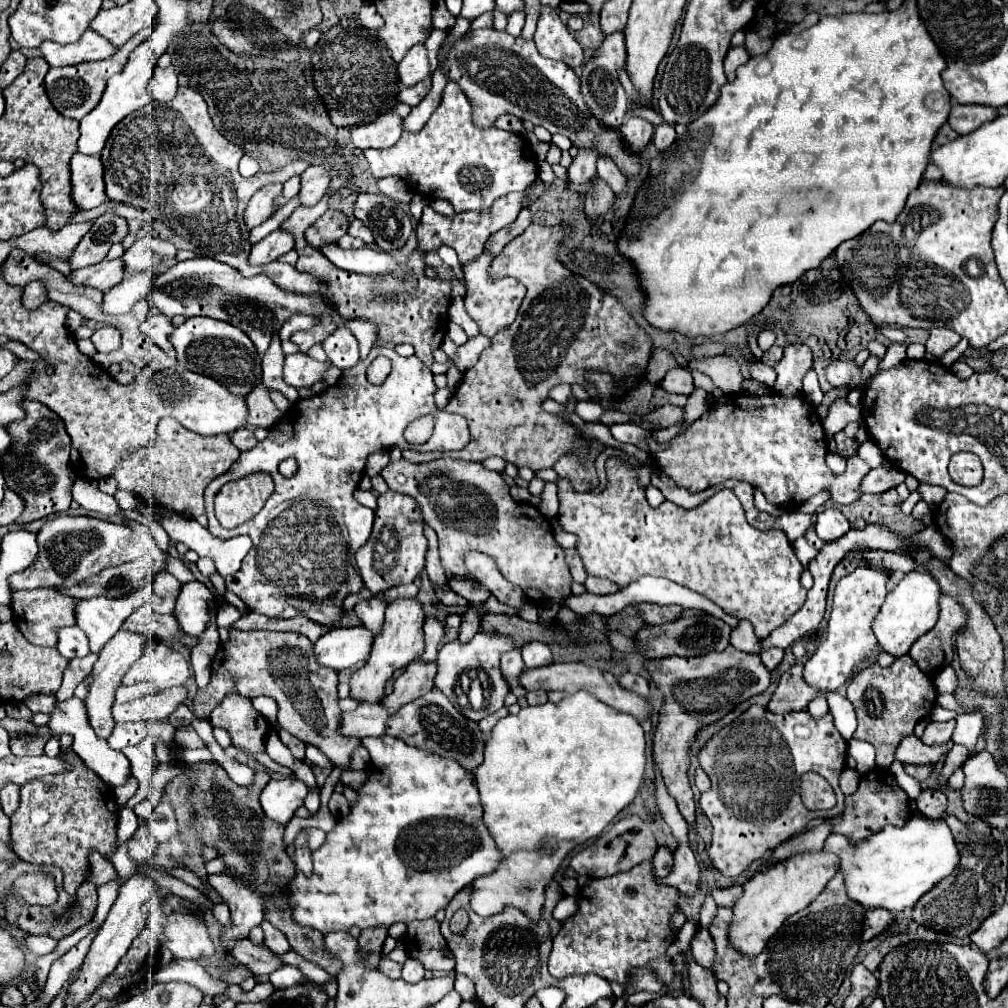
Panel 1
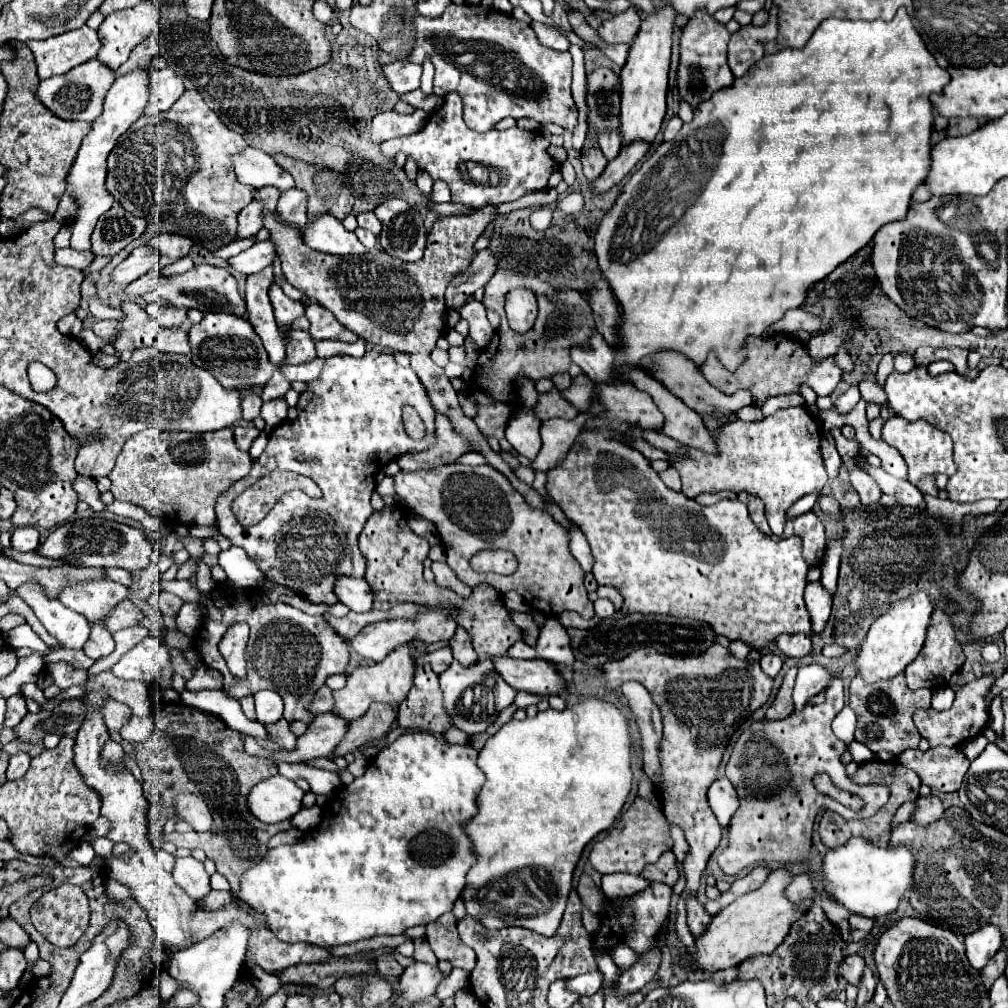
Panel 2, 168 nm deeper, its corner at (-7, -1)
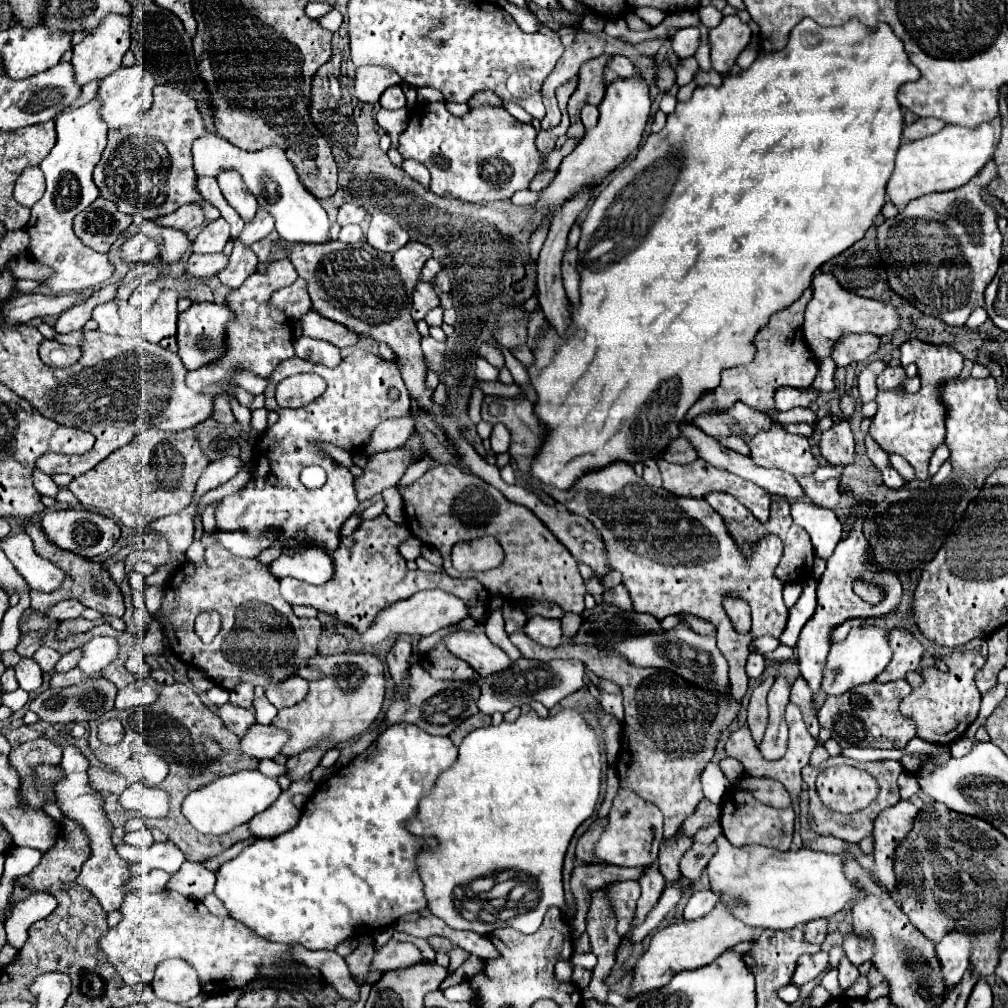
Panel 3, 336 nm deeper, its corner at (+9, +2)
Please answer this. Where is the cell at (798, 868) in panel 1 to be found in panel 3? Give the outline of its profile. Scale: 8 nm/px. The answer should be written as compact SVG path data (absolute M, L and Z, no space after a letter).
M718 902L712 912L708 912L706 916L702 916L698 920L684 920L680 924L672 924L668 928L658 930L650 940L650 948L636 962L630 996L662 988L670 982L670 978L674 974L678 974L682 970L700 968L700 966L706 966L706 964L714 962L728 948L732 948L740 942L756 940L756 932L758 932L756 928L746 926L742 920L738 920L734 916L728 902Z

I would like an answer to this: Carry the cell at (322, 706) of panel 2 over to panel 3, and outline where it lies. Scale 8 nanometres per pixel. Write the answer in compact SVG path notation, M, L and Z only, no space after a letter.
M294 676L292 680L286 680L284 684L270 688L266 692L266 698L280 710L298 704L300 700L304 700L306 694L308 694L308 682L302 680L300 676Z

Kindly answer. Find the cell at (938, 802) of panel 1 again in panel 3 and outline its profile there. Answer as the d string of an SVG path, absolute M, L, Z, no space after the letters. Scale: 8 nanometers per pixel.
M900 800L896 806L884 810L874 824L874 876L886 890L894 892L894 868L892 868L892 850L914 824L918 808L910 800Z

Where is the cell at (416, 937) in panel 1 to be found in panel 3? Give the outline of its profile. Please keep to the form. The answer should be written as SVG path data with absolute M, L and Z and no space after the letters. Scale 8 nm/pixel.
M428 936L426 938L428 940L428 944L436 950L436 952L444 952L444 954L452 954L452 950L456 948L456 946L452 946L452 942L448 940L448 938L442 938L442 936Z

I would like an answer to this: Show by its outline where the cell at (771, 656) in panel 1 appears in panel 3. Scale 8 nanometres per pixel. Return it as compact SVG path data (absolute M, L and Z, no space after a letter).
M750 654L746 664L746 674L750 678L760 678L762 672L764 672L764 658L760 654Z

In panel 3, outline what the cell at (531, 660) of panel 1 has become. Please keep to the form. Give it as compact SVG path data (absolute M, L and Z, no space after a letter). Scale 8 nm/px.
M532 616L532 618L528 618L524 632L534 642L538 642L540 646L546 646L546 648L556 648L562 642L560 620L550 620L544 616Z

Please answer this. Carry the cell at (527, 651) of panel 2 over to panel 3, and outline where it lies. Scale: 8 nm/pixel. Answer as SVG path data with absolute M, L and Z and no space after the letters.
M500 608L492 610L492 614L488 616L484 628L486 628L486 636L490 638L492 644L500 646L514 662L520 658L520 650L510 642L508 634L506 634L506 630L504 630L504 618L502 618L502 610L500 610Z

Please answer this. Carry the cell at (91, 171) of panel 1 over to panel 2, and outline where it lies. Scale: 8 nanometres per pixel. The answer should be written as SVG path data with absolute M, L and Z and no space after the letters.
M62 195L56 209L56 221L64 225L74 217L74 213L76 213L76 201L70 195Z

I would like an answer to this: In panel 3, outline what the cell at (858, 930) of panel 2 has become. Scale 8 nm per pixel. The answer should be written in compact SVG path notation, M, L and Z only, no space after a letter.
M812 920L812 922L806 922L804 926L804 936L808 942L812 944L822 944L824 938L826 938L826 928L828 928L828 920Z

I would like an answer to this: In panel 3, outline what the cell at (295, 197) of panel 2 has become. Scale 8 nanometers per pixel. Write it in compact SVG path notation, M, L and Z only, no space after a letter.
M258 210L256 218L252 220L252 224L246 224L246 228L242 230L240 238L242 238L242 242L246 246L250 246L252 242L262 240L262 238L266 238L272 232L274 232L274 218L272 218L272 214L268 210Z

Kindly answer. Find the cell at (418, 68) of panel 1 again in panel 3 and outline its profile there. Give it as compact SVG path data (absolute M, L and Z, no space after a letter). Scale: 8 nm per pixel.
M360 66L356 70L356 96L362 102L378 102L378 96L394 84L400 84L400 76L396 70L388 66Z

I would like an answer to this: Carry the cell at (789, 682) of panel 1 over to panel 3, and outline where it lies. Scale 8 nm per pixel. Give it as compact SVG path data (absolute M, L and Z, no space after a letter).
M766 678L750 696L750 704L748 704L748 726L754 734L754 740L760 742L762 734L766 730L768 724L768 704L766 704L766 696L770 686L774 684L774 678Z

